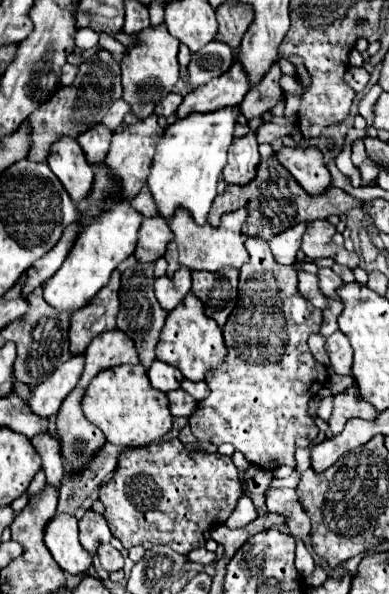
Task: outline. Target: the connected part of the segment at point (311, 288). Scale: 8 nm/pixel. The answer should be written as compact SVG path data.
M299 272L297 278L299 278L297 290L301 290L301 296L307 298L313 306L325 310L327 308L327 298L321 294L321 290L317 286L317 276L309 274L309 272Z

